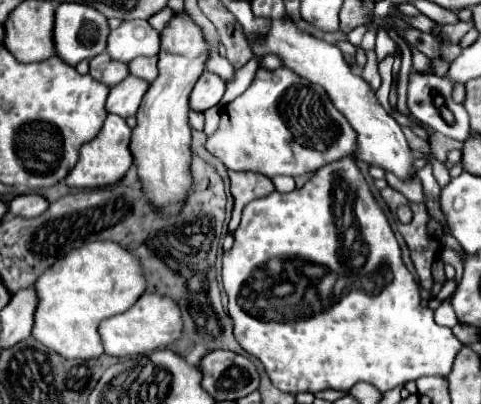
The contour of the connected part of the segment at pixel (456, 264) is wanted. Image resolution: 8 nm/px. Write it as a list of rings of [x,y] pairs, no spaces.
[[[445,248],[442,252],[441,259],[445,264],[452,265],[456,270],[455,280],[457,285],[461,281],[463,275],[464,263],[461,261],[459,255],[455,253],[452,249]]]

